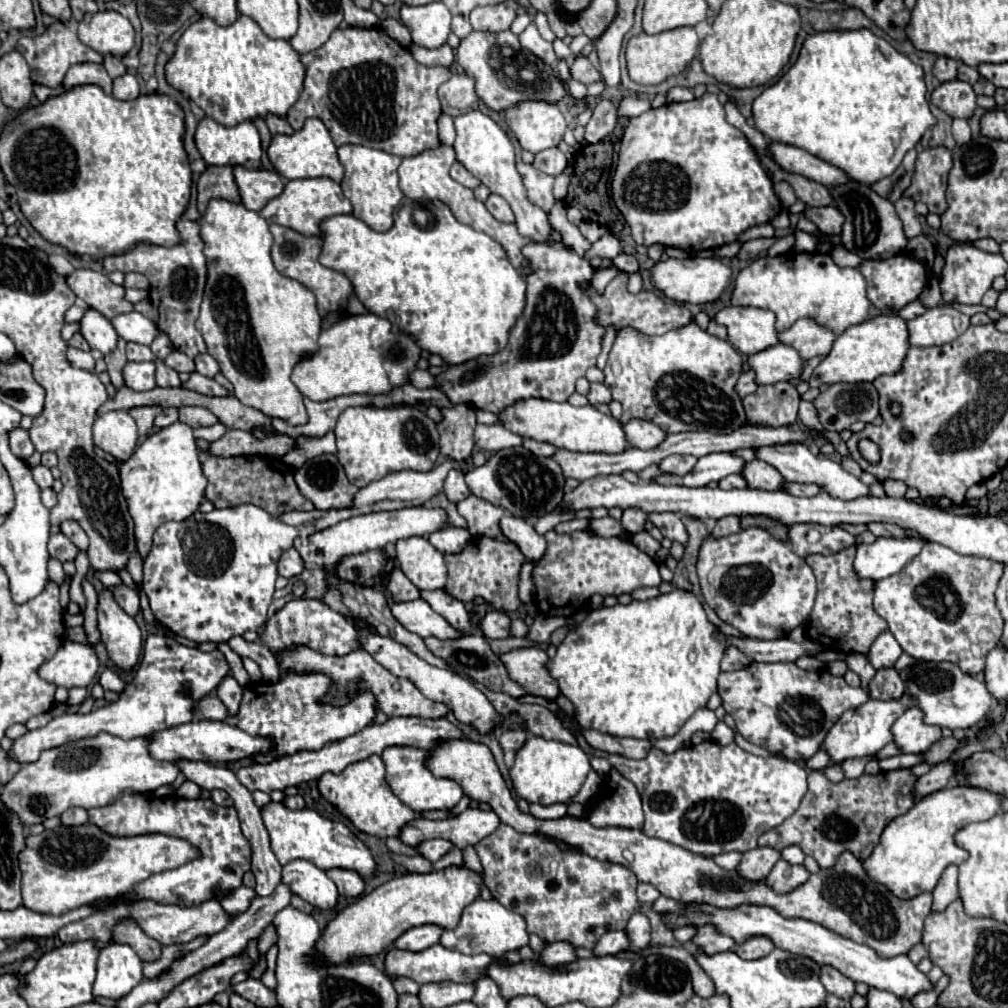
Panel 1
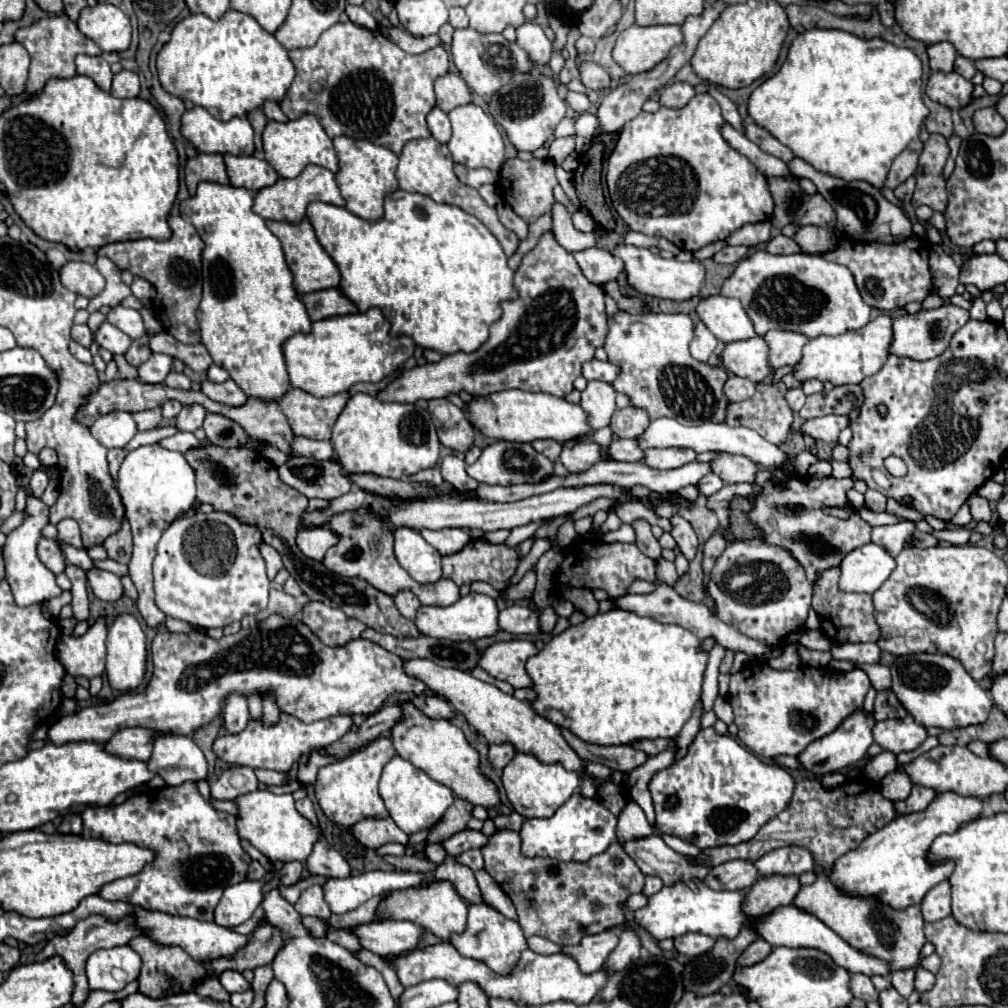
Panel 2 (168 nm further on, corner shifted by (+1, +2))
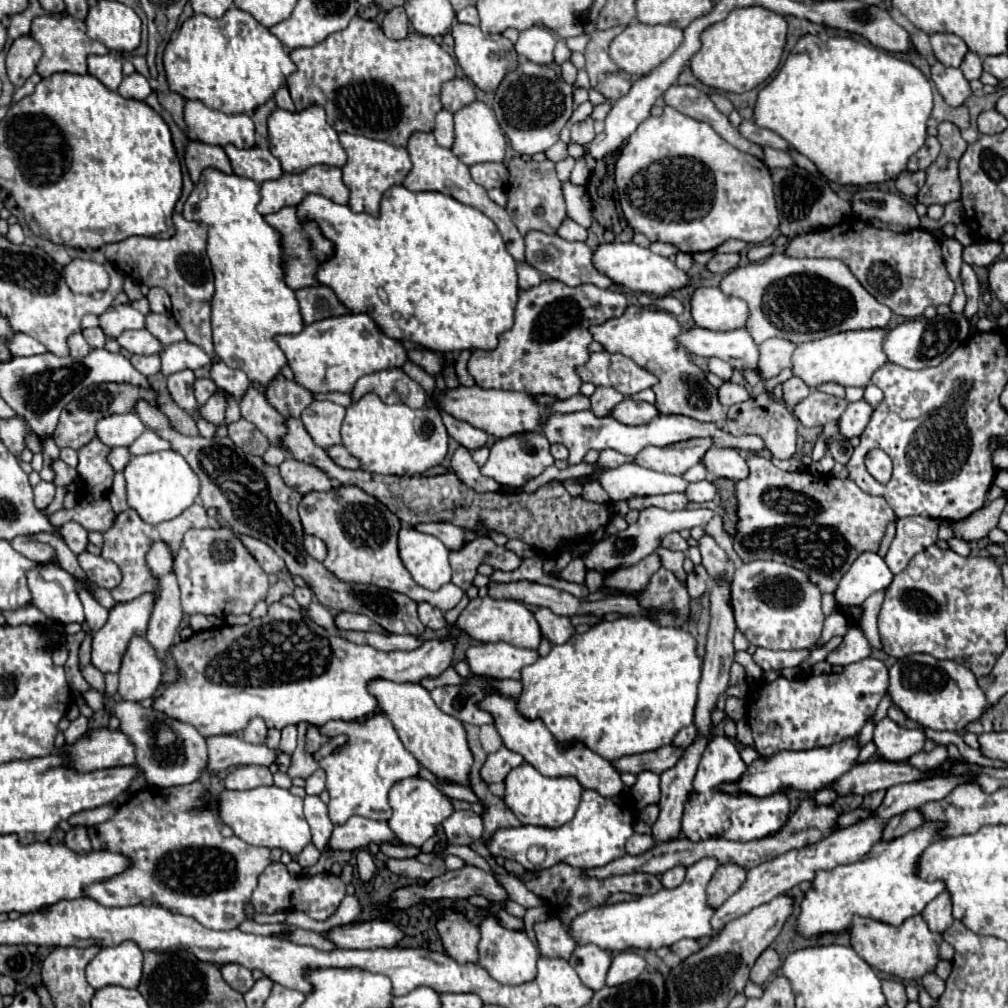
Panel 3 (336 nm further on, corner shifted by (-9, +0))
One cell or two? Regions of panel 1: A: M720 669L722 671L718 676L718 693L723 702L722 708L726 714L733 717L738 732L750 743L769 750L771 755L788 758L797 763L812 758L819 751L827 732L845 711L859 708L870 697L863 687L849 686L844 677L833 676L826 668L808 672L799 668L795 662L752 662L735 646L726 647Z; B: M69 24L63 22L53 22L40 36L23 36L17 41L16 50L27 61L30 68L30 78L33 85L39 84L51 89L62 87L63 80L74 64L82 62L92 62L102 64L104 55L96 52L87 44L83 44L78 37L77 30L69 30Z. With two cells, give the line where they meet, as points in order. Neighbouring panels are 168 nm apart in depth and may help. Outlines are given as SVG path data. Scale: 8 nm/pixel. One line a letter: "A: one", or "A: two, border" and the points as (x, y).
A: two, border (752, 662), (739, 669), (721, 671)
B: one

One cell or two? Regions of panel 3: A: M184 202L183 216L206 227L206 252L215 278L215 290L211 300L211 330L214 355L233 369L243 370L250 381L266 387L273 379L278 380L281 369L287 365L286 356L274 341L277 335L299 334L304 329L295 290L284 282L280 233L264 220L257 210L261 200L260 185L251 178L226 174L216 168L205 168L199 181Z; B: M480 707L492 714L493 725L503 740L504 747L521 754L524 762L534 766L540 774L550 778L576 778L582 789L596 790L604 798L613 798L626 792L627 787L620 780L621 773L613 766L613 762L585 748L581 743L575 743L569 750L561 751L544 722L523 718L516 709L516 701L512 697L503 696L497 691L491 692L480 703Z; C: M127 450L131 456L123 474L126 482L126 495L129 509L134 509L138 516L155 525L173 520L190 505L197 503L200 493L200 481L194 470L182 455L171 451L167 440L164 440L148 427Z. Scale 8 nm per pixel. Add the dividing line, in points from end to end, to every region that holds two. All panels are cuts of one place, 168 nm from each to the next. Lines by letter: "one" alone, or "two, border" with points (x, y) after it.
A: one
B: one
C: two, border (170, 450), (154, 451), (131, 457)

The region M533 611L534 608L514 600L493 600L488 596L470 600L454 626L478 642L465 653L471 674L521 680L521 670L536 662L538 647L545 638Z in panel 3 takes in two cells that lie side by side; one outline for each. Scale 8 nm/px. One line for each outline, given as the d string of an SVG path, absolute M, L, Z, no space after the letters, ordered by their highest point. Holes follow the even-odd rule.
M488 596L474 597L461 612L454 626L478 643L503 641L517 648L538 651L545 636L533 611L534 608L514 600L493 600Z
M485 642L468 647L466 662L471 674L521 680L521 670L536 662L537 650L517 648L508 642Z

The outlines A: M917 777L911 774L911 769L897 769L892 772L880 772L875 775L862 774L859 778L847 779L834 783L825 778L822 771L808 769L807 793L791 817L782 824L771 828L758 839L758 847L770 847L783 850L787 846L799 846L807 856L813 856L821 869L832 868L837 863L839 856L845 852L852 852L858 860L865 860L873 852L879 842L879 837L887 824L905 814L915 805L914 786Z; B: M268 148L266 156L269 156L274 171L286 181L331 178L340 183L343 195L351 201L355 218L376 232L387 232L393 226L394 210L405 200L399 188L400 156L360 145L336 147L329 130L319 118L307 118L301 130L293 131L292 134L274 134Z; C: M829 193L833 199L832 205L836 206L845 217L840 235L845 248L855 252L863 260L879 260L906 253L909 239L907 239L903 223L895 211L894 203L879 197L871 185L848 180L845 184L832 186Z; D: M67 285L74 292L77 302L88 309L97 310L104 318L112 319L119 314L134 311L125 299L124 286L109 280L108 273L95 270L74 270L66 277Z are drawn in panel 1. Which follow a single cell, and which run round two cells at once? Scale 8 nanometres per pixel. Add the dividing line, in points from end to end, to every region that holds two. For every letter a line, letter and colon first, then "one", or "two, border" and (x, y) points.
A: one
B: two, border (337, 147), (336, 154), (344, 170), (340, 182)
C: one
D: one

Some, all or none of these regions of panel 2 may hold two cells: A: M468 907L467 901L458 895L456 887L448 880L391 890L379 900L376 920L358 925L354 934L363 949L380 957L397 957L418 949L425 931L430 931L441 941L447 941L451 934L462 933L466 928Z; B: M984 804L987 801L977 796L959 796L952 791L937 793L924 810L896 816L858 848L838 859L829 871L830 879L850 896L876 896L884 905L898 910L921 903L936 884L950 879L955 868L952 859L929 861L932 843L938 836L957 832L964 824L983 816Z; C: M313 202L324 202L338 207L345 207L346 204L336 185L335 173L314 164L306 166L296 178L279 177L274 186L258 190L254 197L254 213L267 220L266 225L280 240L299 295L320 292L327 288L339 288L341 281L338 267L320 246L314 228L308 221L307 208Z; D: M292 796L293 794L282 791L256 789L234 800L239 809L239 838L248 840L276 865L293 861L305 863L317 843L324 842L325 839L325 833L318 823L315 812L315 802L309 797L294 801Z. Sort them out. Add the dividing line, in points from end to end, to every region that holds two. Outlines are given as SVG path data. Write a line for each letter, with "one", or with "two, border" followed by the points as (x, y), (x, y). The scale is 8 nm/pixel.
A: two, border (376, 920), (402, 919), (413, 921), (425, 930)
B: one
C: two, border (307, 217), (304, 217), (298, 223), (270, 219), (267, 221)
D: two, border (295, 801), (294, 806), (297, 810), (314, 824), (318, 825)

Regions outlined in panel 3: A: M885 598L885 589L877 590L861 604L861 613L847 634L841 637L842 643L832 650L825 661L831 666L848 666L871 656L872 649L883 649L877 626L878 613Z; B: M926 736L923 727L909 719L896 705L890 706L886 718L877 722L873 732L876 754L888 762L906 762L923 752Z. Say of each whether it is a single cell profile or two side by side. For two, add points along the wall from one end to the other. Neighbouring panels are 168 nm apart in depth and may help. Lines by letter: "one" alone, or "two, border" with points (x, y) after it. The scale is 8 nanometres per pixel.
A: two, border (855, 622), (862, 635), (873, 648)
B: two, border (887, 716), (903, 727), (918, 727)

